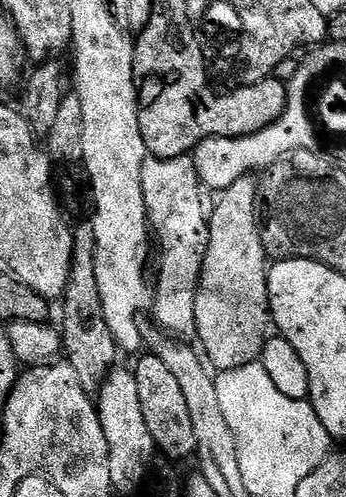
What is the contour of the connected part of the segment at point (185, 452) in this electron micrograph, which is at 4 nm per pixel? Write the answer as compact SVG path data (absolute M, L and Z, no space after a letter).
M141 355L136 361L137 366L132 366L131 372L135 383L139 383L139 404L143 406L143 419L147 423L147 431L151 431L154 446L169 457L194 456L197 440L191 428L191 411L187 411L187 403L183 403L183 391L179 391L175 375L171 375L163 359L158 357Z

